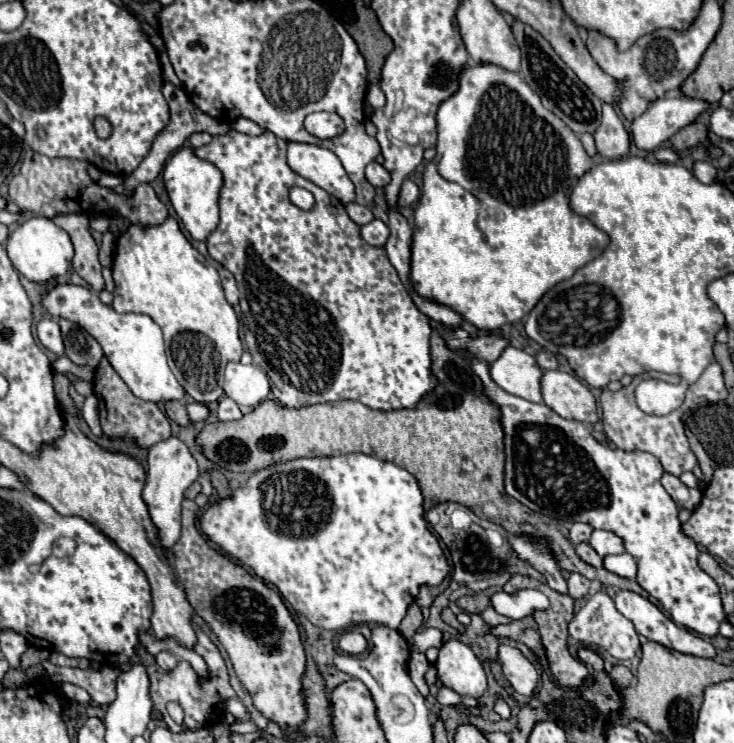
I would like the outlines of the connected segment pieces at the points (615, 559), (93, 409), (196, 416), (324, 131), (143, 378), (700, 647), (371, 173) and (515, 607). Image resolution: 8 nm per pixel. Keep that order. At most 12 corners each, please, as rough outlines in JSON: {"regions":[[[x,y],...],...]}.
{"regions":[[[630,554],[604,558],[604,568],[622,578],[636,578],[636,562]],[[94,396],[86,398],[82,416],[96,438],[102,438],[98,422],[98,402]],[[188,404],[192,422],[202,422],[210,416],[206,404]],[[334,112],[306,116],[304,128],[318,138],[334,138],[344,122]],[[72,282],[42,308],[86,328],[140,400],[182,400],[150,316],[118,314]],[[618,590],[614,604],[644,638],[716,658],[702,636],[674,624],[648,598]],[[382,164],[366,166],[366,180],[374,188],[390,182],[390,174]],[[538,590],[498,592],[490,598],[494,610],[518,620],[548,608]]]}

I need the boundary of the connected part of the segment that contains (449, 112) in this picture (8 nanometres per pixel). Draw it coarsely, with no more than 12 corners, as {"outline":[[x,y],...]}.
{"outline":[[466,64],[414,208],[418,296],[492,332],[608,236],[518,72]]}

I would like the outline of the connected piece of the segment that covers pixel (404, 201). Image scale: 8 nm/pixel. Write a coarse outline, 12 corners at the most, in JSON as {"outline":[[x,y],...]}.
{"outline":[[410,178],[400,188],[398,206],[408,208],[418,202],[418,186]]}

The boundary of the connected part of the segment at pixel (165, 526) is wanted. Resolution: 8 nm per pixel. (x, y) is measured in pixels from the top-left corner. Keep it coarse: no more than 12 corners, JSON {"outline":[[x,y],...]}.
{"outline":[[188,446],[148,450],[142,492],[162,546],[180,538],[180,502],[198,480]]}

